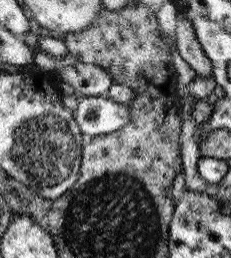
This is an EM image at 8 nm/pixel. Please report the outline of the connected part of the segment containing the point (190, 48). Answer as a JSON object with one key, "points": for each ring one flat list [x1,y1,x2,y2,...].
{"points":[[176,18,177,52,196,72,196,76,211,77,214,71,212,62,205,56,196,37,195,28,187,18]]}

